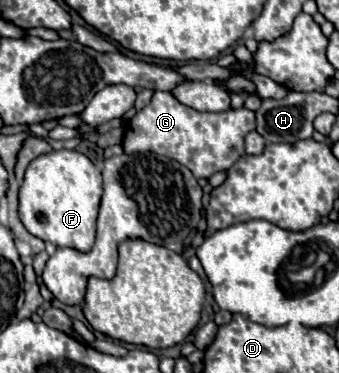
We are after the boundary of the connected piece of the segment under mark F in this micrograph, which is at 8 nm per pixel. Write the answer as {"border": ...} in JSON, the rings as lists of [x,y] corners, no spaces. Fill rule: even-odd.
{"border":[[[52,151],[48,155],[36,157],[28,169],[24,183],[20,187],[20,221],[24,227],[38,239],[50,241],[56,247],[72,247],[78,251],[90,251],[94,245],[96,235],[96,219],[98,219],[98,207],[102,199],[102,175],[96,169],[96,165],[78,151]]]}

